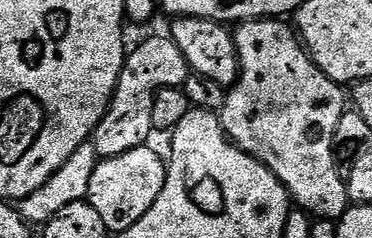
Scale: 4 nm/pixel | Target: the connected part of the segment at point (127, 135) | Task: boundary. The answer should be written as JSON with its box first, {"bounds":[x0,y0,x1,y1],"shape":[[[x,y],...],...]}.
{"bounds":[93,36,189,158],"shape":[[[170,36],[151,37],[143,41],[135,50],[126,54],[123,70],[117,79],[115,94],[111,96],[109,107],[96,127],[93,144],[96,158],[116,157],[139,145],[148,144],[147,136],[153,133],[153,99],[157,91],[172,87],[181,87],[187,82],[189,70],[185,63],[185,55],[181,55],[177,45]]]}

